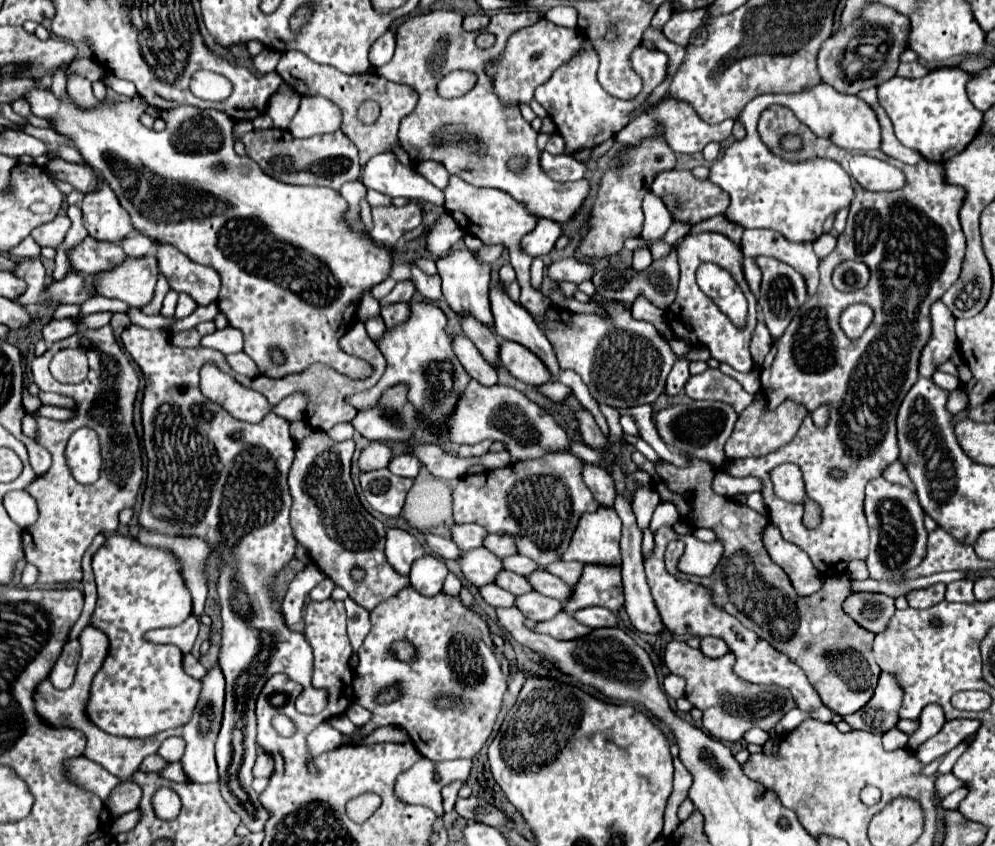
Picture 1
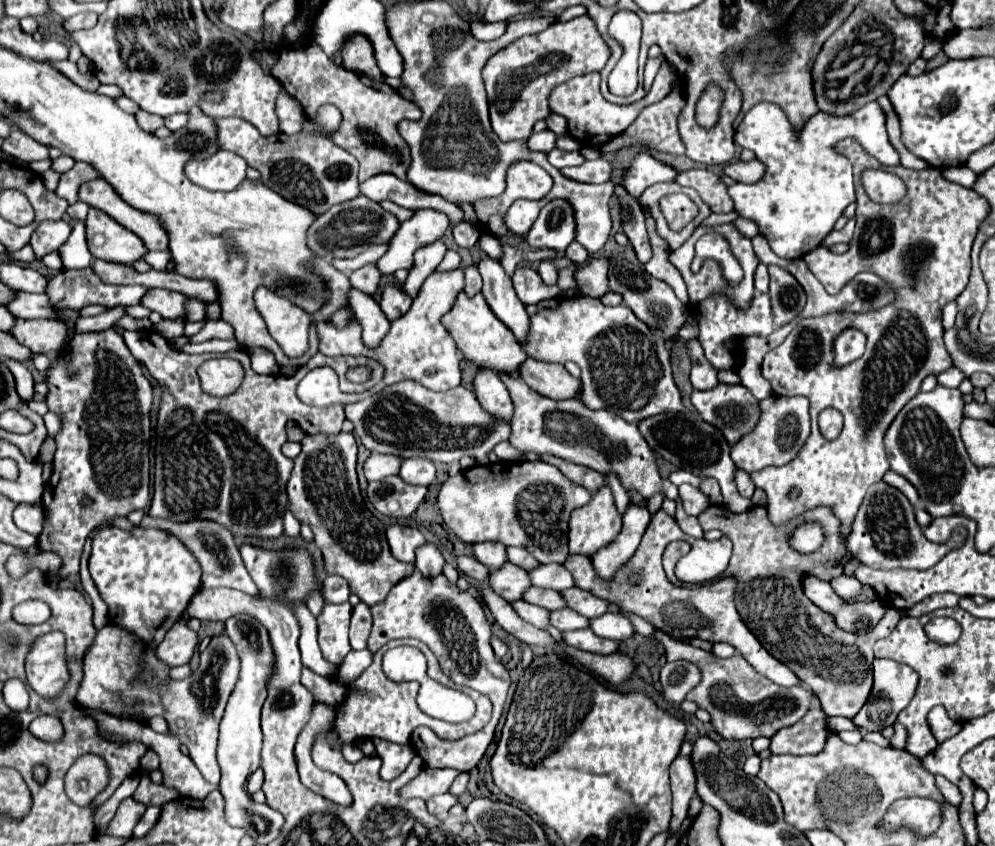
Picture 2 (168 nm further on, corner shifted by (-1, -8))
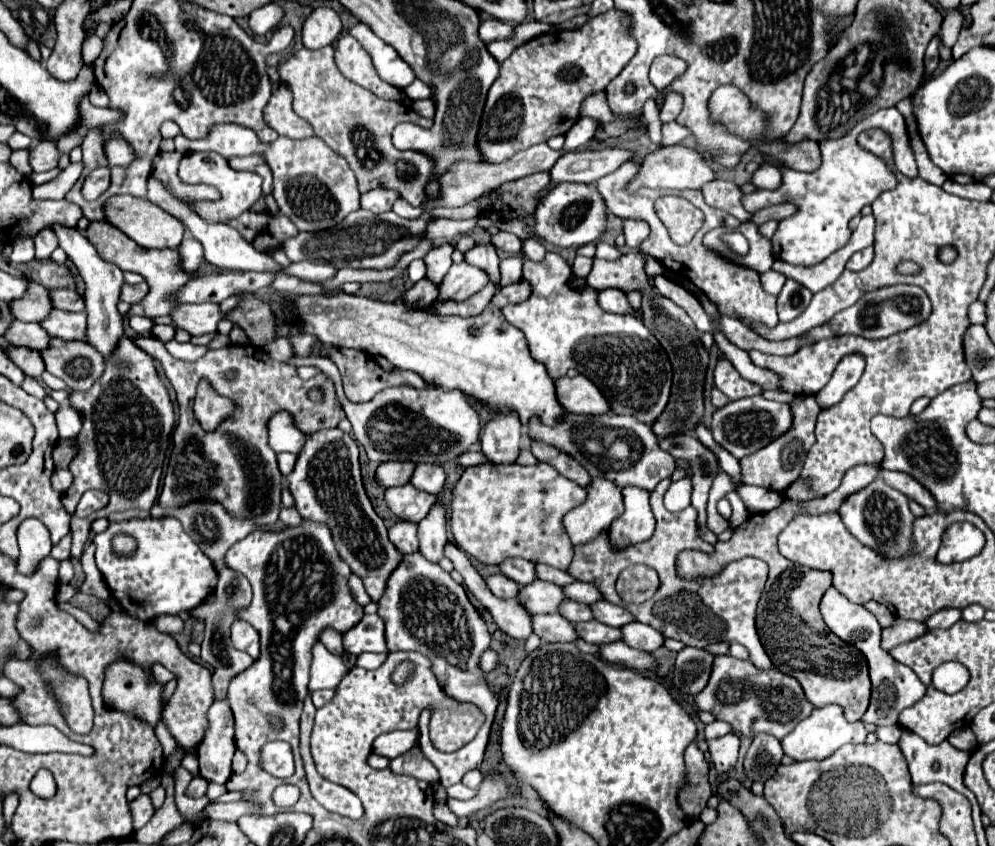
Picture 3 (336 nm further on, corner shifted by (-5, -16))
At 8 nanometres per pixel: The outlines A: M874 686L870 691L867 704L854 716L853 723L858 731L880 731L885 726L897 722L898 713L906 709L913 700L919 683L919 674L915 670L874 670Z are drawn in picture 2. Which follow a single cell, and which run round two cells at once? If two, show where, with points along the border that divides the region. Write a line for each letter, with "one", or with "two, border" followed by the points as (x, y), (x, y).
A: one

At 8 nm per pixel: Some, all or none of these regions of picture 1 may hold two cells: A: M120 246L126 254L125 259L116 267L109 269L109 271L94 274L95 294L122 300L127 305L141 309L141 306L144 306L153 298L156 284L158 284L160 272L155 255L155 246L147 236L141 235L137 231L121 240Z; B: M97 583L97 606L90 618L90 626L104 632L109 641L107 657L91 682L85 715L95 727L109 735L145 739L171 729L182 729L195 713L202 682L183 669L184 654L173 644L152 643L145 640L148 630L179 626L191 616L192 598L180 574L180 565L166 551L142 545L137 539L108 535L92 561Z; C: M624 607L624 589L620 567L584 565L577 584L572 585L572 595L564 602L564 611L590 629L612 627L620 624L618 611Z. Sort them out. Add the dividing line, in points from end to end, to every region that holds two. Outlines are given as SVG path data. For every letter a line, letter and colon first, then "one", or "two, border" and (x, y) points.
A: two, border (154, 252), (152, 251), (140, 256), (126, 256)
B: one
C: two, border (616, 614), (601, 605), (593, 605), (581, 607), (572, 615)

